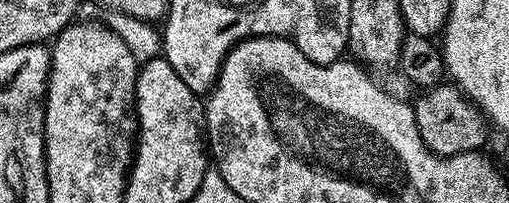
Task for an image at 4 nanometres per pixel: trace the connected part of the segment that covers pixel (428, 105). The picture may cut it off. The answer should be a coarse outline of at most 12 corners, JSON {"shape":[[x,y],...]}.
{"shape":[[458,85],[413,101],[417,131],[438,157],[484,148],[489,122]]}

